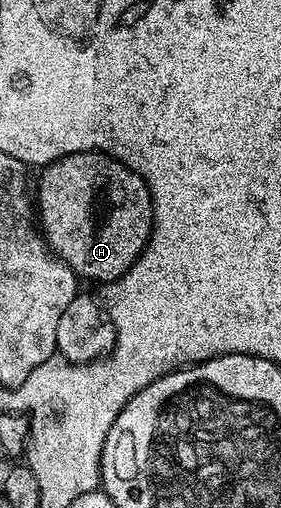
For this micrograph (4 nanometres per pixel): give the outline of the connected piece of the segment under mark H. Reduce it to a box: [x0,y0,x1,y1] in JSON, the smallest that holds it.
[34,152,152,282]

